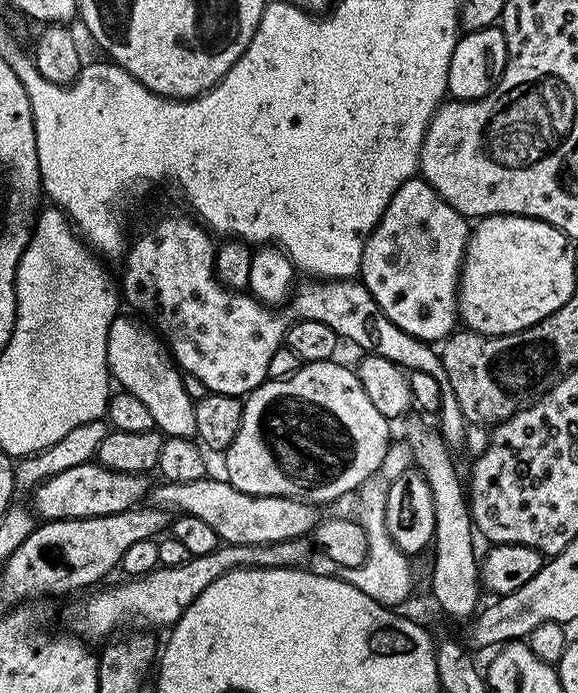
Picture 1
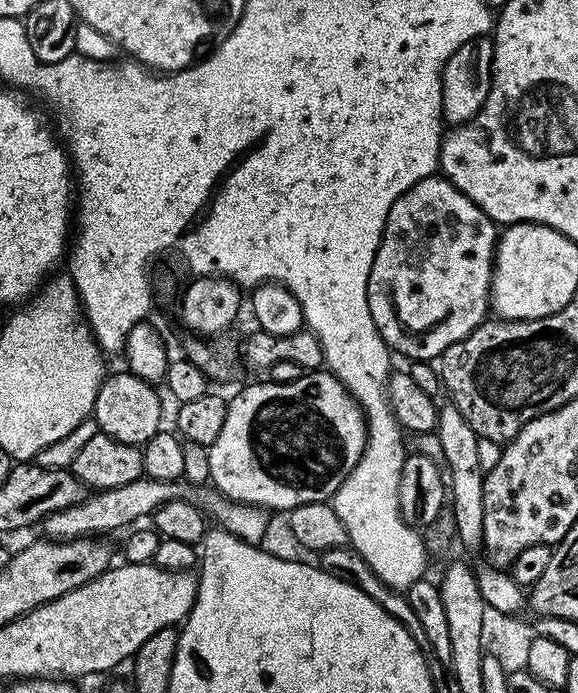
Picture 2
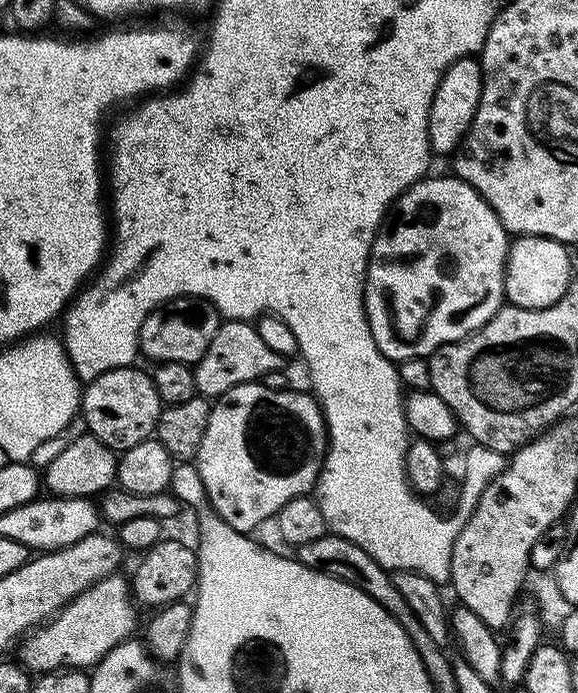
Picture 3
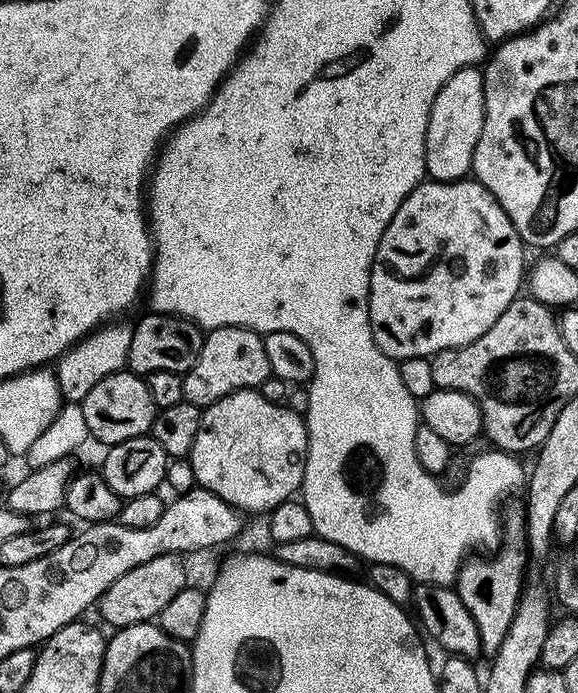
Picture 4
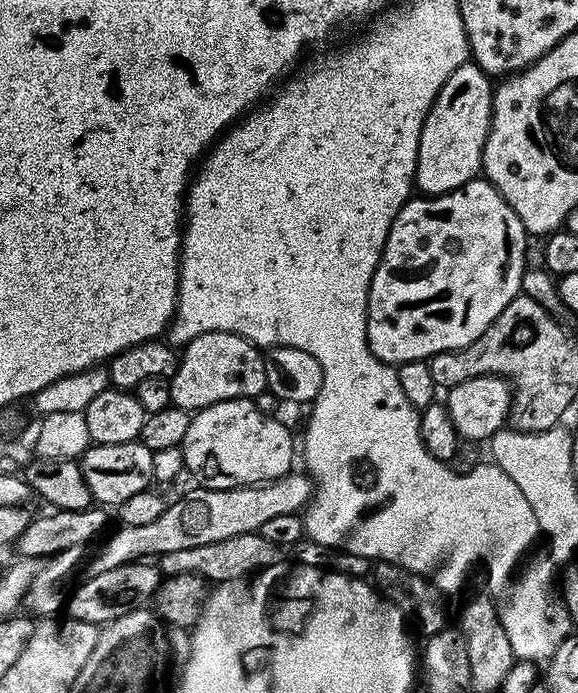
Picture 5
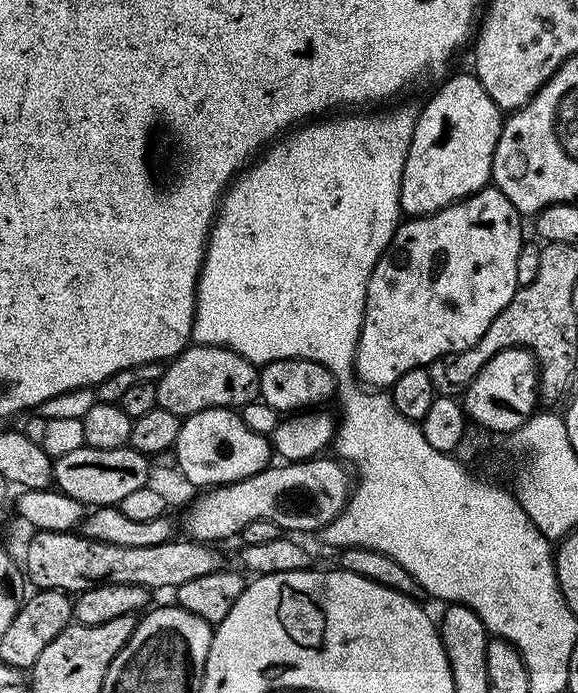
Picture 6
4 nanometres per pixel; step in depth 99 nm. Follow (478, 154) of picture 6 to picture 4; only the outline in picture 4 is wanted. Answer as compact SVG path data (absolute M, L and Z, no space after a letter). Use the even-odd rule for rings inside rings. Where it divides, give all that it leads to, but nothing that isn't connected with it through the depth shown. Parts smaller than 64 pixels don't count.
M473 66L458 70L438 90L434 106L430 106L430 122L426 126L426 173L433 180L463 180L471 173L474 146L482 134L484 121L484 73Z

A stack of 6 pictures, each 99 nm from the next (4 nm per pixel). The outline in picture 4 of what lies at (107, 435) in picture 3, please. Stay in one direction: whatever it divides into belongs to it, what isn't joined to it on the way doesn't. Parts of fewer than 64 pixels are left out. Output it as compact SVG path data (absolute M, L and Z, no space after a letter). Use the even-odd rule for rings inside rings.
M127 370L102 378L102 382L98 382L98 386L94 386L94 390L90 390L90 394L86 394L86 398L79 401L79 406L86 418L89 437L93 441L101 440L104 446L149 435L152 431L152 420L158 411L151 398L147 379L135 376Z

